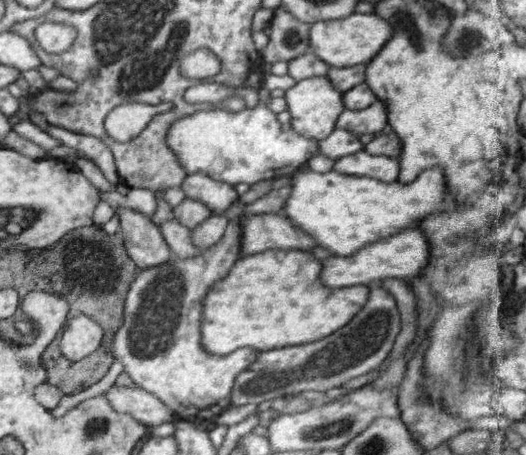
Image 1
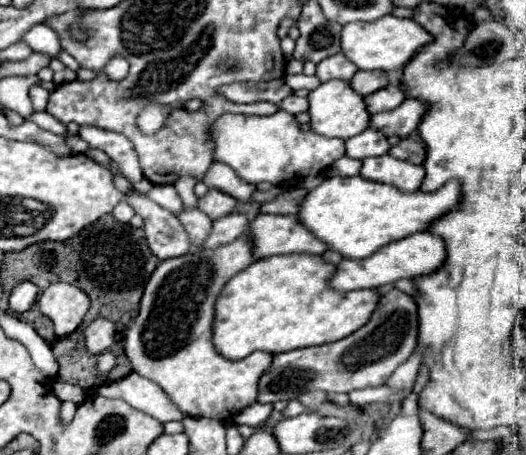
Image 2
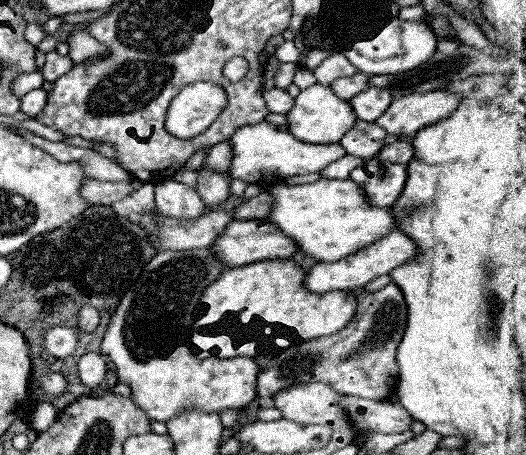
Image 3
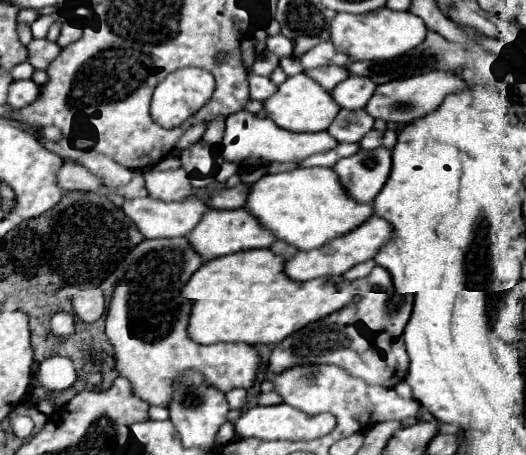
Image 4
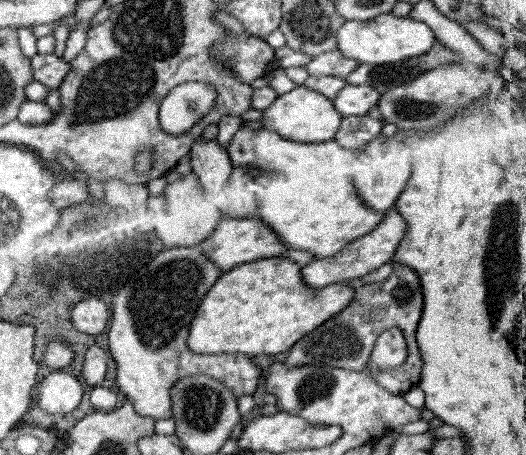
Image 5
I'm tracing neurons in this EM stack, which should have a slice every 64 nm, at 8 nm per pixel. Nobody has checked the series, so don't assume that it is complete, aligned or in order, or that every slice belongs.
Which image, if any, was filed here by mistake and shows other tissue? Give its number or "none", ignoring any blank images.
none

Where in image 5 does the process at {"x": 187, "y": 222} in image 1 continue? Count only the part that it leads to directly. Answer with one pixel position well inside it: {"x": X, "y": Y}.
{"x": 210, "y": 160}

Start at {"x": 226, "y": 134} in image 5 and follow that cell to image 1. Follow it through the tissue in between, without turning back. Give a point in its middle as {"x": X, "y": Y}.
{"x": 219, "y": 197}

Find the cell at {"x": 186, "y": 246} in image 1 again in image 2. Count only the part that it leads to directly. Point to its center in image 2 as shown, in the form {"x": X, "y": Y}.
{"x": 199, "y": 224}

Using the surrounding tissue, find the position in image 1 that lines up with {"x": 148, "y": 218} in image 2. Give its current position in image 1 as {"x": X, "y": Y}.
{"x": 125, "y": 222}

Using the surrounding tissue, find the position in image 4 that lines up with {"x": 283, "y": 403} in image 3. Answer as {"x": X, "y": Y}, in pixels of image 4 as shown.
{"x": 290, "y": 388}

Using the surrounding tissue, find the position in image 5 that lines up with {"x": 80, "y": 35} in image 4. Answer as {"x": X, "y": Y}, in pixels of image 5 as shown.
{"x": 84, "y": 50}

